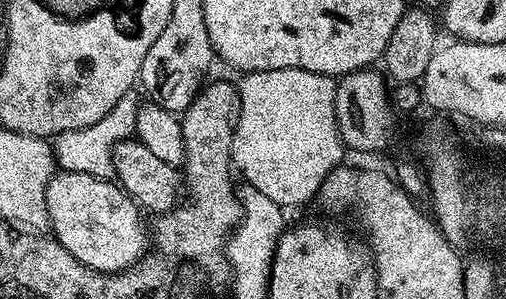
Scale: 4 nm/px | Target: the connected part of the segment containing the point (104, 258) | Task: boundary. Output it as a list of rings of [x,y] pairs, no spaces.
[[[58,171],[48,183],[49,232],[77,261],[101,273],[119,273],[134,265],[148,249],[148,229],[142,226],[143,210],[122,190],[121,185],[104,177],[76,171]]]

